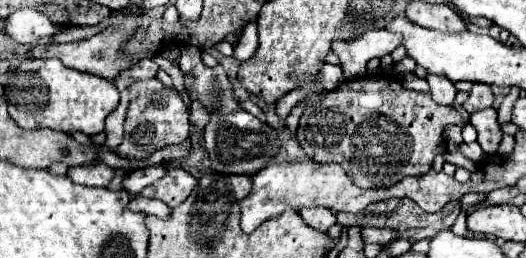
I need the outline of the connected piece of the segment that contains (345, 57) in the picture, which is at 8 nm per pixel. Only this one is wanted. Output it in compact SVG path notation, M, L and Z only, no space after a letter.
M366 30L350 40L332 42L332 50L338 54L346 80L364 76L366 64L372 58L382 58L400 46L402 38L388 30Z

